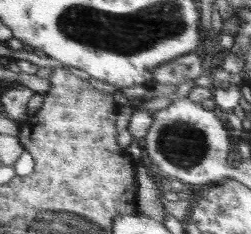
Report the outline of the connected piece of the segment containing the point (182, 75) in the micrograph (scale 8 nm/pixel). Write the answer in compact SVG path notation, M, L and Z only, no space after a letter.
M189 52L175 60L156 67L153 77L161 85L179 85L184 81L194 80L204 73L202 59L195 52Z

